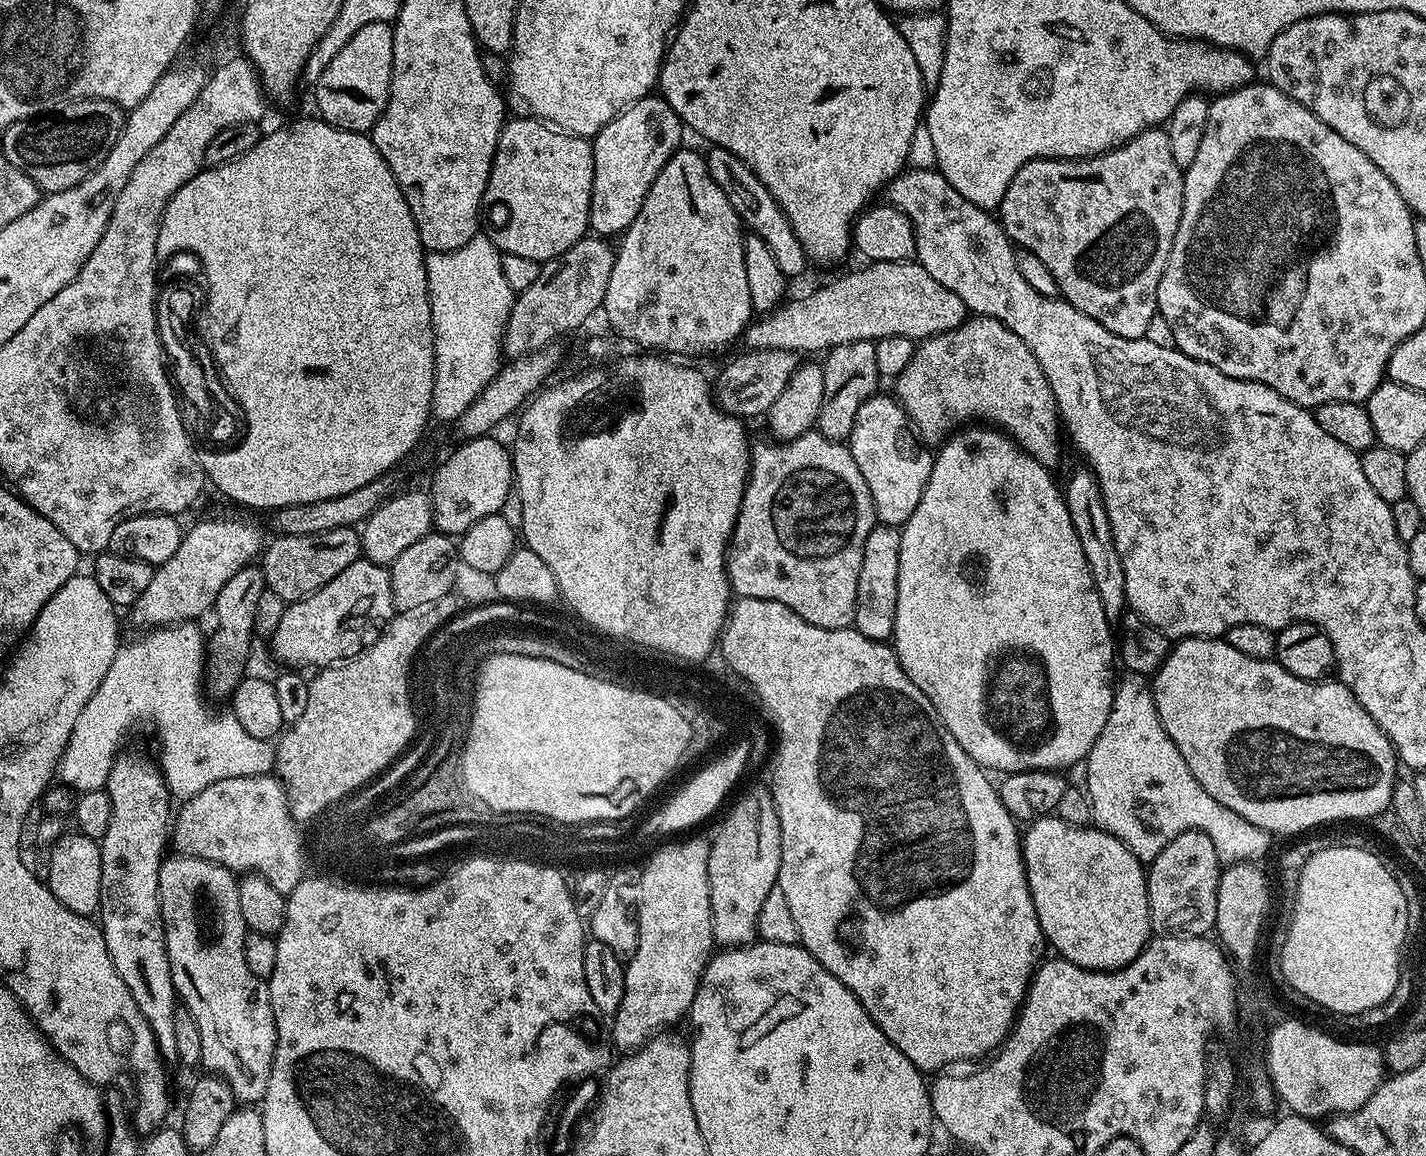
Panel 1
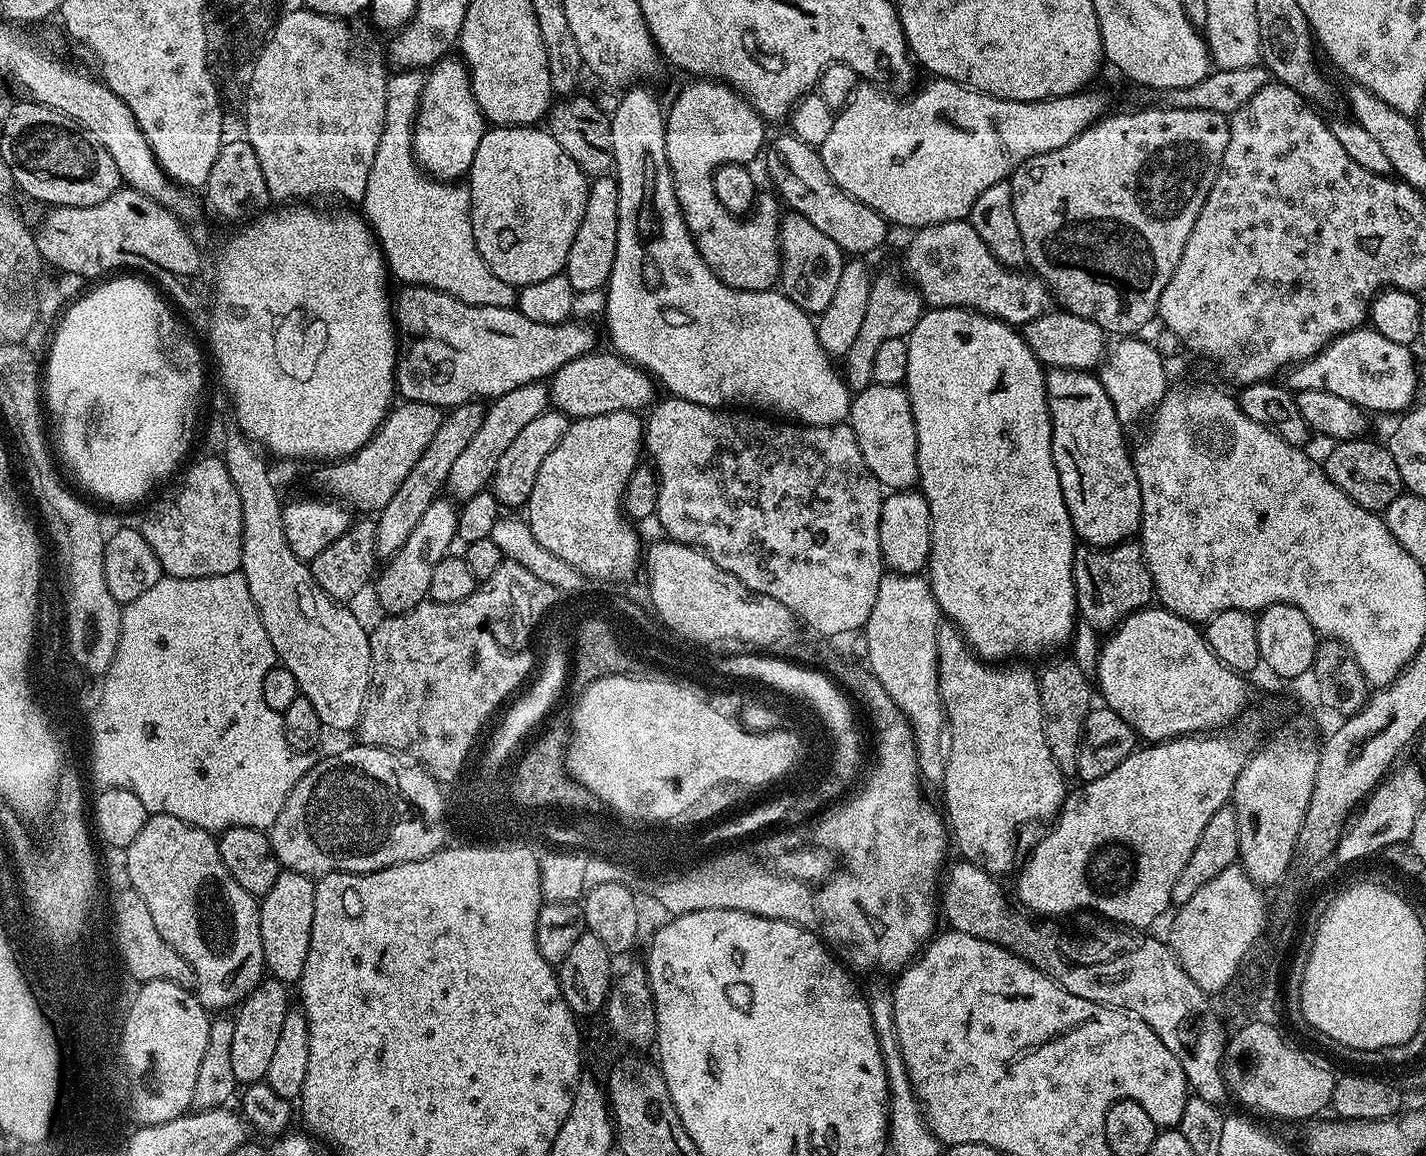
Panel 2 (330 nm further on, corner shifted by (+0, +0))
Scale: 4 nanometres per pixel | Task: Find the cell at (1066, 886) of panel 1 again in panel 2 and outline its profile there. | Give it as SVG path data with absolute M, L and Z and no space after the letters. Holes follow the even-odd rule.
M951 622L941 623L937 630L937 668L938 682L941 684L941 697L944 700L945 714L948 717L948 726L951 739L950 758L946 766L945 780L942 785L944 792L944 808L947 823L950 825L951 835L954 837L954 844L960 847L959 855L965 860L970 860L982 870L991 872L993 876L1003 877L1003 872L1011 873L1016 860L1016 831L1020 824L1028 824L1031 820L1044 820L1055 817L1064 806L1066 799L1066 777L1060 772L1050 746L1047 745L1046 734L1043 726L1042 702L1040 701L1040 690L1038 687L1037 673L1032 673L1028 668L1008 668L1012 666L997 666L992 662L985 662L979 659L972 651L971 644L965 640L959 628Z

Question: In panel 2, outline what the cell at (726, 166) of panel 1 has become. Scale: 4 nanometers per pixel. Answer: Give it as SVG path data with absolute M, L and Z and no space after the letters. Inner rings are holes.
M788 210L780 218L780 234L778 237L780 254L779 291L790 298L803 312L819 314L826 310L834 289L838 286L838 278L842 278L842 270L846 263L846 254L834 246L834 241L826 238L822 230L818 230L802 214Z

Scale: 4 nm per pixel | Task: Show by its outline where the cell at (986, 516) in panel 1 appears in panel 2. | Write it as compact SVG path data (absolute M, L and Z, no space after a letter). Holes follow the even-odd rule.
M932 308L925 311L906 339L910 354L910 362L906 366L906 391L916 423L916 457L920 471L918 488L924 493L932 515L932 549L928 555L926 579L932 586L937 606L959 628L977 657L985 662L1008 662L1015 652L1036 656L1059 644L1067 645L1072 638L1072 629L1078 623L1072 577L1078 537L1066 510L1066 498L1062 498L1062 486L1058 482L1058 470L1052 453L1052 423L1048 395L1044 392L1045 365L1040 363L1035 350L1024 341L1023 335L1013 325L981 312L973 312L970 308Z

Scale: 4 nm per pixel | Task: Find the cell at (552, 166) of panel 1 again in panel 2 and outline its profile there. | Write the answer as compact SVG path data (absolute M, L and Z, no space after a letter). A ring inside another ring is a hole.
M492 126L474 150L474 162L466 177L466 187L472 199L472 225L478 254L486 258L486 266L518 290L530 282L542 282L563 273L574 234L586 210L589 177L562 150L552 134L540 126Z

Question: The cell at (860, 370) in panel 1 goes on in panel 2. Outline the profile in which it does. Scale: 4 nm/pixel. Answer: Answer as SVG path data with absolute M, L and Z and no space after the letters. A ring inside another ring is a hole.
M877 275L872 281L872 289L866 298L866 314L862 317L862 326L859 327L854 342L850 342L848 353L842 358L844 383L853 393L861 392L872 383L874 354L878 351L878 346L882 346L882 342L887 342L890 338L907 338L925 311L926 305L915 287L903 279L900 280L895 280L892 276Z

